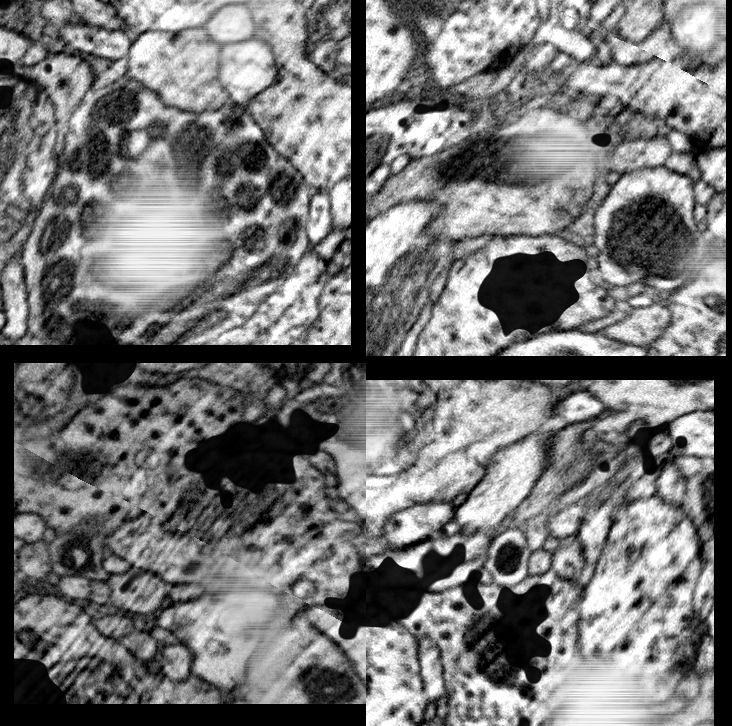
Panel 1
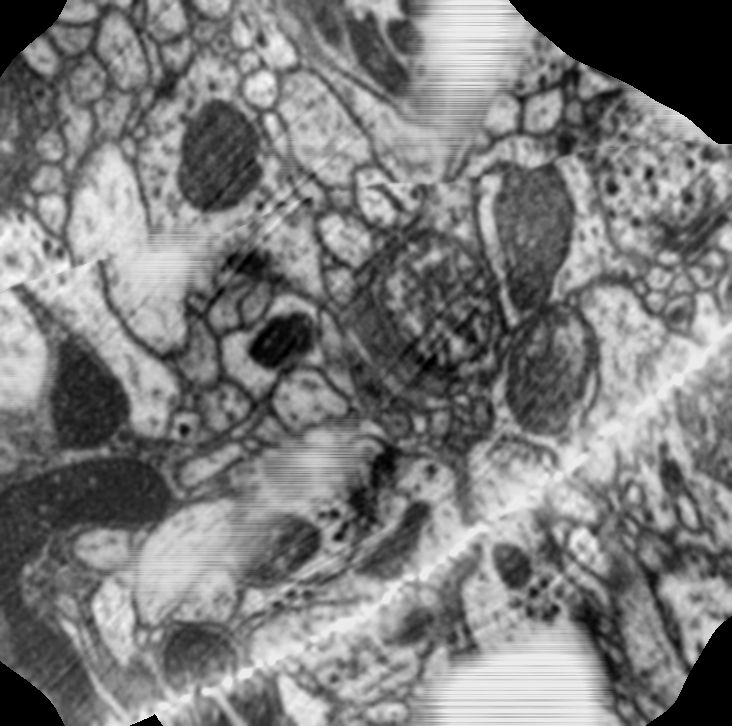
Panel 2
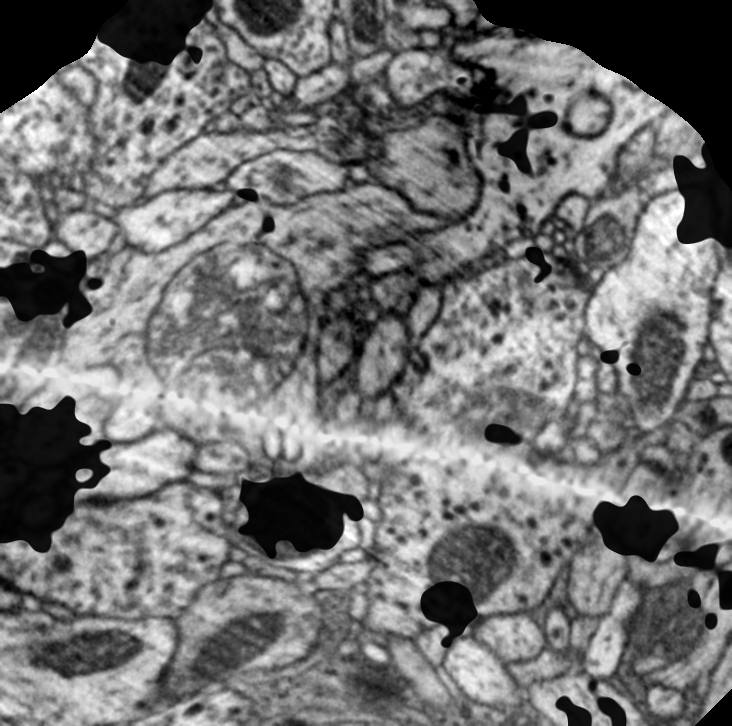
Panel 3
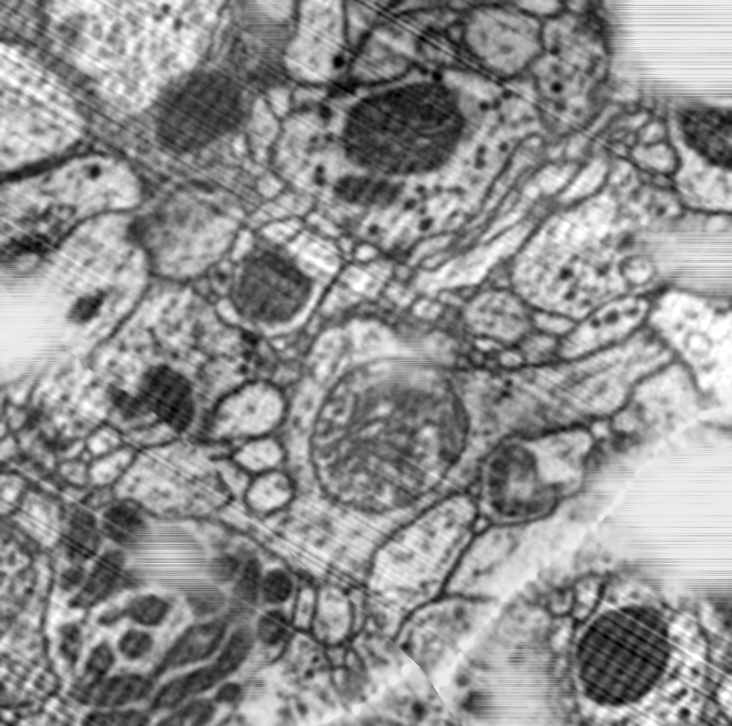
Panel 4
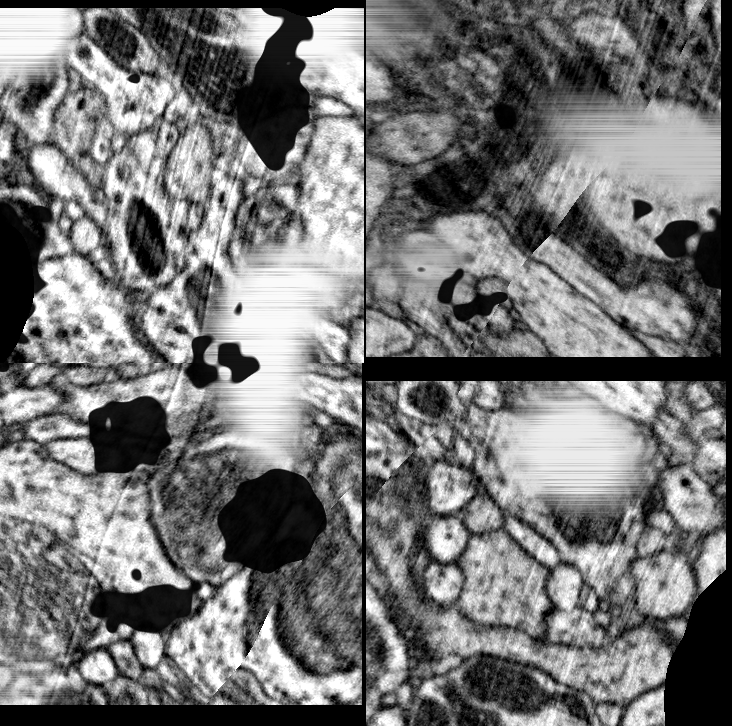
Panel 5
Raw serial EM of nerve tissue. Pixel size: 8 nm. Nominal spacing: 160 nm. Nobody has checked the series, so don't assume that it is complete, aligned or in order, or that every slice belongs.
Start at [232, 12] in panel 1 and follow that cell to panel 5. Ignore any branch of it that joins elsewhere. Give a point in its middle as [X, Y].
[447, 539]

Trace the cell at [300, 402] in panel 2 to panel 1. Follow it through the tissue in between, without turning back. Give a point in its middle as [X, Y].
[650, 239]

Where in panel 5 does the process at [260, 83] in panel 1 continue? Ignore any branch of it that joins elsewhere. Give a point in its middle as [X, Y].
[446, 582]

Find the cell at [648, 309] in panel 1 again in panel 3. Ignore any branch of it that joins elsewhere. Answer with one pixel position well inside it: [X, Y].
[216, 457]

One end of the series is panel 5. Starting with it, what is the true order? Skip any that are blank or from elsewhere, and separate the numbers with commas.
5, 2, 4, 3, 1

